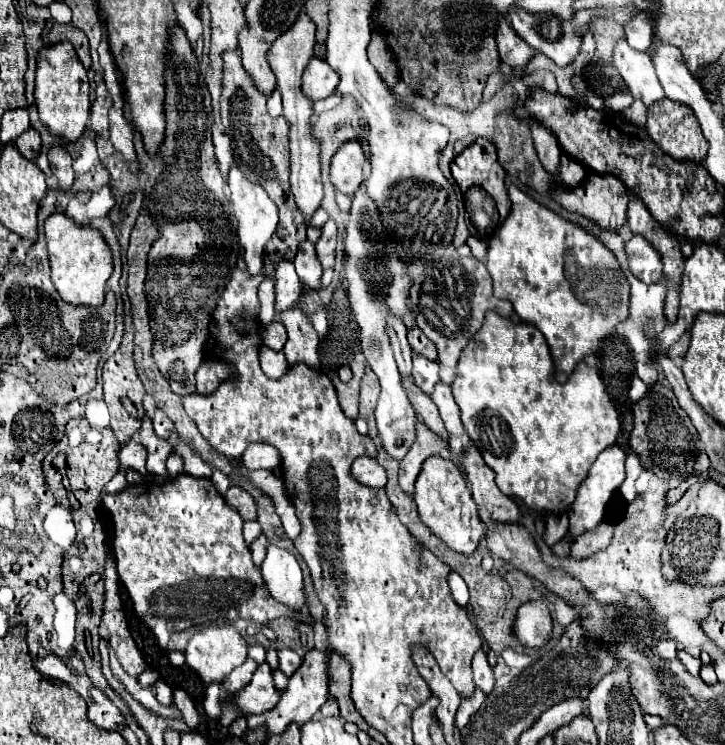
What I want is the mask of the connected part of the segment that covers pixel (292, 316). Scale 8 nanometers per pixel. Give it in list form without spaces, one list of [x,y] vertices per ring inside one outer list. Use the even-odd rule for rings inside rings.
[[[286,309],[282,313],[282,323],[288,333],[288,341],[284,345],[283,352],[288,359],[288,367],[294,367],[300,363],[320,369],[318,359],[318,335],[310,323],[310,317],[296,309]]]

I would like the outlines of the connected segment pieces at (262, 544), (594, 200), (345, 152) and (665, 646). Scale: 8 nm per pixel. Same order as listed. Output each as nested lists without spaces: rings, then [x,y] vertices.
[[[260,535],[260,537],[250,545],[250,551],[252,551],[252,559],[254,559],[254,563],[260,565],[262,559],[264,559],[264,551],[266,551],[266,537]]]
[[[590,173],[586,177],[586,181],[578,189],[572,189],[572,191],[558,189],[558,203],[566,211],[576,213],[576,215],[582,215],[582,217],[594,221],[602,229],[618,231],[626,223],[628,191],[626,191],[626,187],[620,181],[616,181],[616,177],[598,177],[596,173]]]
[[[346,141],[338,147],[330,165],[330,179],[334,187],[346,195],[354,195],[364,181],[364,149],[360,141]]]
[[[664,639],[658,643],[658,653],[662,653],[662,657],[670,659],[670,657],[676,657],[676,641],[674,639]]]

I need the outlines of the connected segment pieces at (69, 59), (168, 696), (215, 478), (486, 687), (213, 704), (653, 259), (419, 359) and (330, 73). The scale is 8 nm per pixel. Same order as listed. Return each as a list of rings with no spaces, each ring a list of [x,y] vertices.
[[[58,43],[42,49],[36,69],[36,107],[42,125],[52,137],[60,137],[68,143],[80,139],[88,125],[90,113],[90,87],[84,65],[78,61],[78,55],[70,43]]]
[[[158,681],[158,683],[154,685],[154,689],[156,689],[156,699],[158,699],[160,705],[166,705],[166,707],[174,705],[174,699],[172,699],[172,687],[170,687],[170,685],[166,685],[164,681]]]
[[[214,469],[214,473],[212,473],[212,483],[216,485],[216,489],[218,489],[220,495],[226,495],[226,491],[228,491],[228,487],[230,487],[230,479],[228,479],[226,473]]]
[[[480,649],[476,651],[474,659],[472,659],[472,671],[474,671],[474,681],[476,685],[484,691],[484,693],[490,693],[492,687],[494,687],[494,675],[492,675],[492,667],[488,665],[488,659],[486,659],[486,653]]]
[[[212,685],[210,689],[206,689],[204,709],[206,709],[208,717],[220,719],[220,715],[222,715],[222,711],[220,711],[220,685]]]
[[[634,235],[626,243],[626,255],[630,263],[630,271],[644,283],[658,283],[662,279],[662,263],[658,261],[658,253],[654,253],[652,245],[646,239]]]
[[[414,355],[414,369],[412,369],[414,381],[416,385],[424,391],[424,393],[432,393],[434,385],[440,381],[438,377],[438,363],[422,357],[422,355]]]
[[[312,59],[310,65],[304,69],[302,75],[302,93],[312,99],[312,101],[320,101],[326,99],[328,95],[334,93],[338,85],[338,75],[334,73],[334,69],[330,69],[330,65],[326,65],[324,59]]]

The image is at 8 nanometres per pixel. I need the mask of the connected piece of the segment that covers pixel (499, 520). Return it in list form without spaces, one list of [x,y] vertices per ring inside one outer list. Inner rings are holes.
[[[472,445],[466,449],[462,469],[468,475],[472,497],[478,507],[484,507],[488,513],[488,521],[496,525],[508,525],[520,521],[520,507],[518,503],[504,495],[494,483],[494,471],[484,465],[482,455]]]

